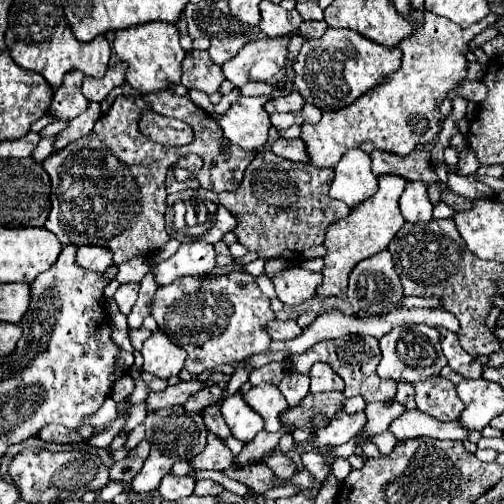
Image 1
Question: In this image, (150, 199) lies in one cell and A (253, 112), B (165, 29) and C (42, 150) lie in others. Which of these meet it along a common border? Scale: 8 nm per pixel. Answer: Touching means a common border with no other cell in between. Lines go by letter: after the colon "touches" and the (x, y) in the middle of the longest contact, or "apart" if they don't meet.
A: touches (222, 131)
B: touches (154, 92)
C: touches (47, 155)

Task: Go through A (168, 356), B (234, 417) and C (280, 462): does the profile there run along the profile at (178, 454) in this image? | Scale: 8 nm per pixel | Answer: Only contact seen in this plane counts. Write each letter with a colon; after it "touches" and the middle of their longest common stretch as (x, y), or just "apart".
A: apart
B: apart
C: apart

